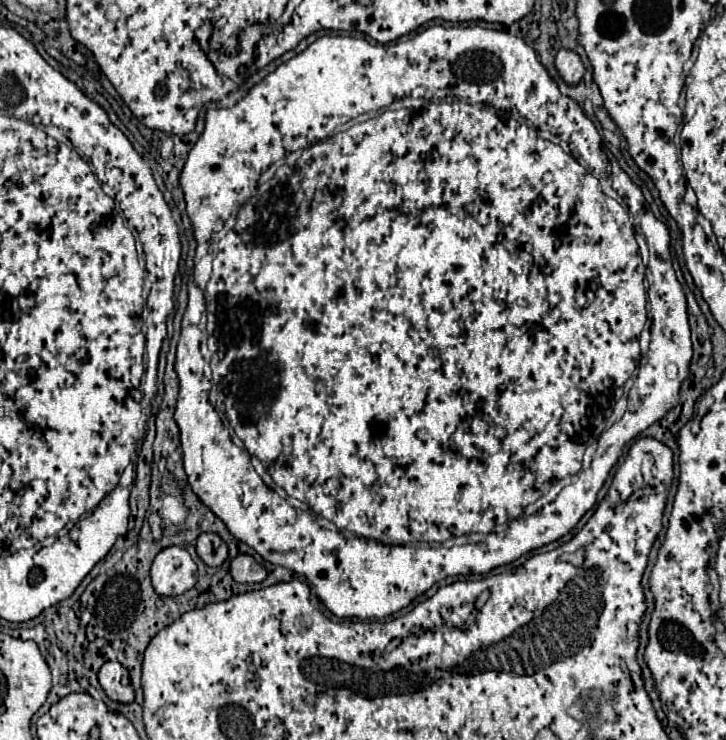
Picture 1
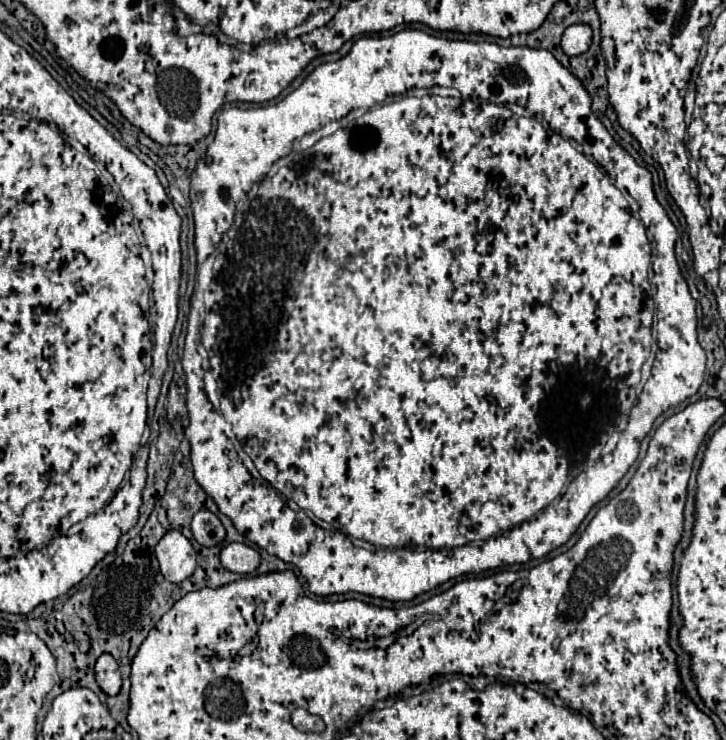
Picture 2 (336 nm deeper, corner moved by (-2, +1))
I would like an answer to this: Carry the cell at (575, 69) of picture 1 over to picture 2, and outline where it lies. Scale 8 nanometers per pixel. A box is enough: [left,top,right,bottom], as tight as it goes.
[561,24,591,56]

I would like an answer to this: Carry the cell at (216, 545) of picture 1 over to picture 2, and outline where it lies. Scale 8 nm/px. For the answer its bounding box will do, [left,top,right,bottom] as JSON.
[191,510,225,548]

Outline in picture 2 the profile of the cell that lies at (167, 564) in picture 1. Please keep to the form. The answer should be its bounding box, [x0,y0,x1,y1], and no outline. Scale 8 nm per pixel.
[155,530,197,582]

